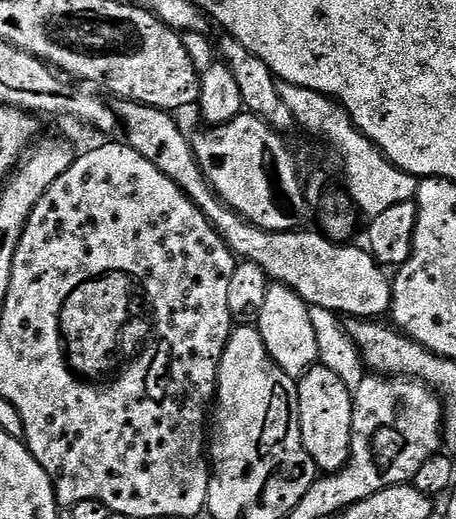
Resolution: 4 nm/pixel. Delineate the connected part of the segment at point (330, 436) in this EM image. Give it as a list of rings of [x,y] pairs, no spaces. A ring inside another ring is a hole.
[[[321,364],[313,365],[297,379],[298,423],[302,433],[302,443],[318,465],[319,471],[342,470],[350,459],[350,437],[352,436],[352,412],[354,396],[344,386],[344,381]]]

